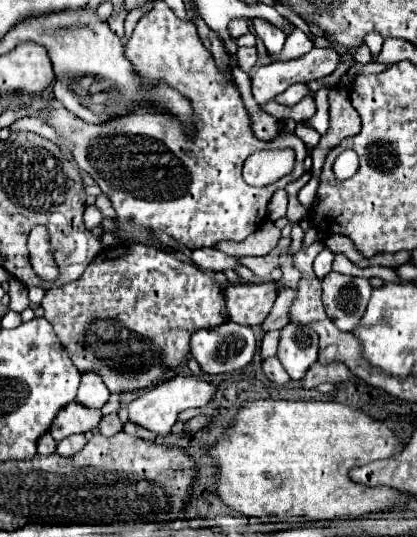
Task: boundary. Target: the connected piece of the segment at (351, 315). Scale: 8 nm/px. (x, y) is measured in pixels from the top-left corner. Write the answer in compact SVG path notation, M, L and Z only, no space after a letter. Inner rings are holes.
M330 271L322 279L322 301L326 315L340 331L352 331L364 313L372 287L368 279Z

